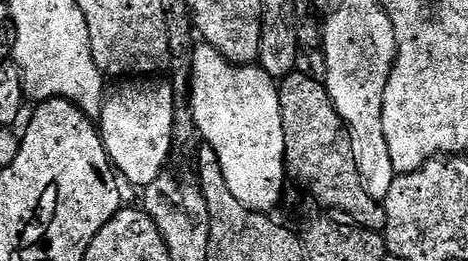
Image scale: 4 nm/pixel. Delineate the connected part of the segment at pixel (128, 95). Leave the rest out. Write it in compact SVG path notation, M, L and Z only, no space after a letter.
M156 77L129 78L117 82L105 92L98 128L109 161L116 171L137 188L143 189L160 177L170 151L174 149L173 111L175 97L171 84Z

